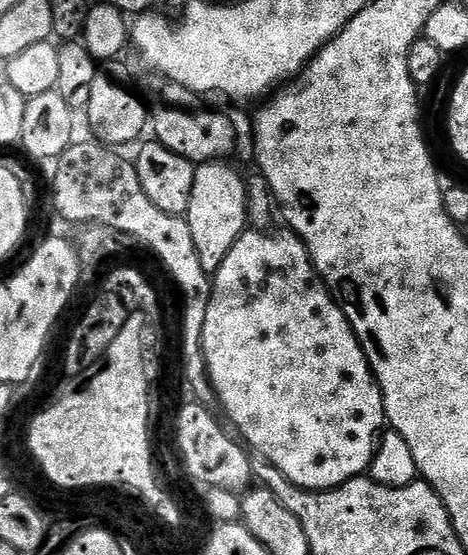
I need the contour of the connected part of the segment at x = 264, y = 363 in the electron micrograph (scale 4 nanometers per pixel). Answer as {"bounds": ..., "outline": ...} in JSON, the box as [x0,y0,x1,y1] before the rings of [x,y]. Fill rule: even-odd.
{"bounds":[200,230,386,492],"outline":[[[247,230],[242,233],[236,246],[232,246],[232,250],[228,250],[228,258],[224,258],[224,262],[212,276],[213,288],[200,343],[203,358],[206,361],[206,375],[209,376],[210,385],[217,396],[217,403],[222,404],[227,418],[234,423],[233,431],[241,437],[245,447],[253,455],[265,458],[284,478],[290,479],[299,488],[321,492],[328,488],[338,488],[344,482],[357,480],[363,474],[369,473],[374,449],[386,424],[386,411],[382,391],[370,368],[368,358],[348,322],[344,310],[326,288],[326,283],[315,272],[306,244],[293,232],[281,231],[275,236],[266,236],[270,234],[262,230]]]}

